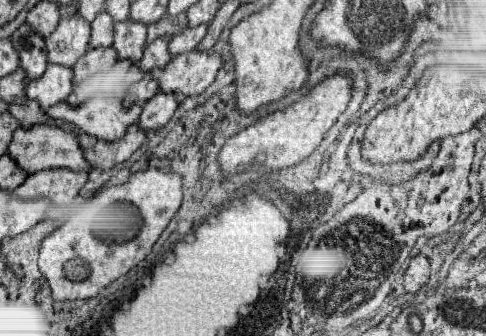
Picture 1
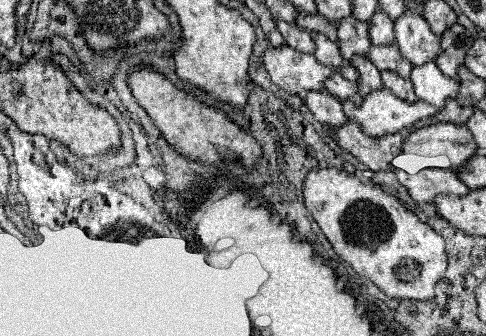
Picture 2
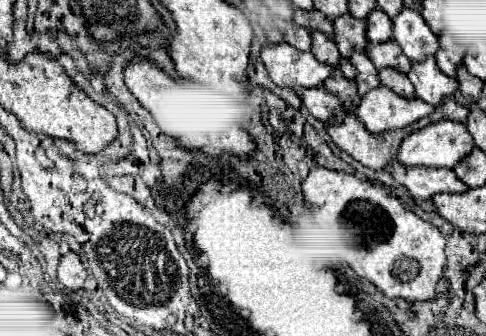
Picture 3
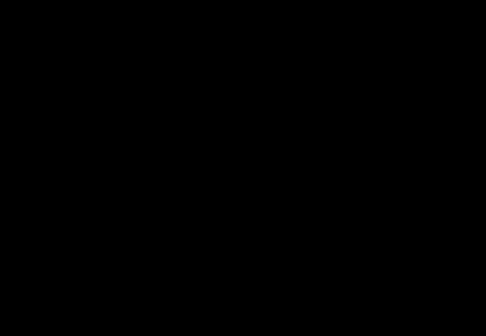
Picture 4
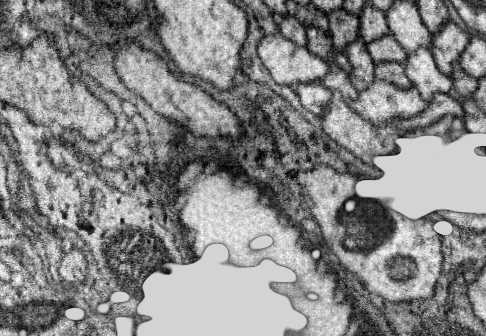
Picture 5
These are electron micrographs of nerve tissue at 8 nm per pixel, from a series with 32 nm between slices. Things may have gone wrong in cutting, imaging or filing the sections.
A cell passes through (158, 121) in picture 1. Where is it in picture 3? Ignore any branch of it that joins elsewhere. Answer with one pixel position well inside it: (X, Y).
(325, 106)

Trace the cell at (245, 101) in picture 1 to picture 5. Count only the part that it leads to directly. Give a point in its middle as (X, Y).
(203, 31)

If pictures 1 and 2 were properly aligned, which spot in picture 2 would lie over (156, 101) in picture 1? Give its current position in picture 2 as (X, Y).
(329, 101)

